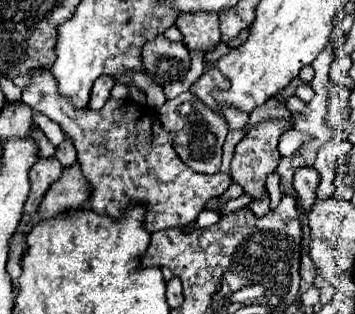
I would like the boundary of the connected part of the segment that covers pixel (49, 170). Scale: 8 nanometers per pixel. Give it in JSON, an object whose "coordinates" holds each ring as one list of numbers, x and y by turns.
{"coordinates":[[39,158,39,162,31,168,31,192,25,202,23,212,25,214,35,214,39,210,39,204,47,192,47,188,59,180,63,172,63,166,59,164,57,158]]}

